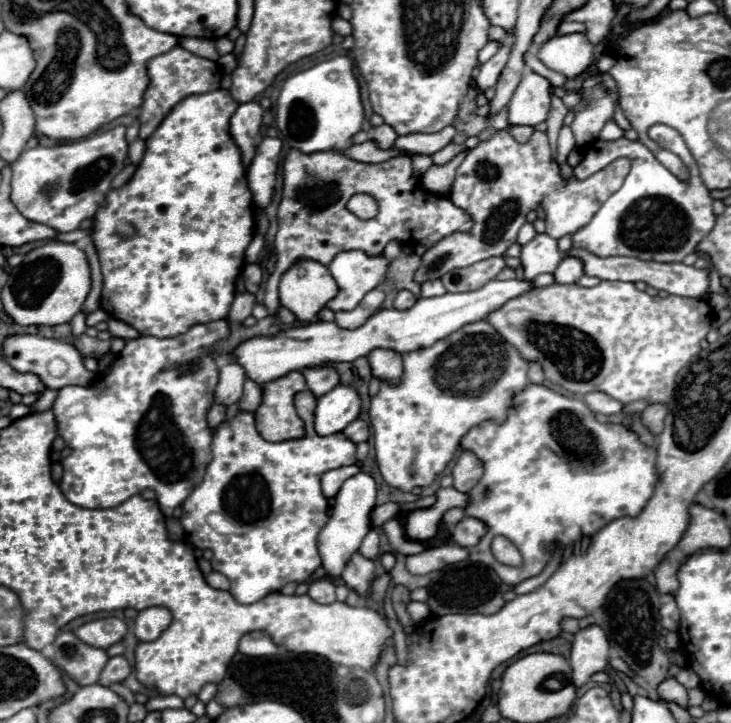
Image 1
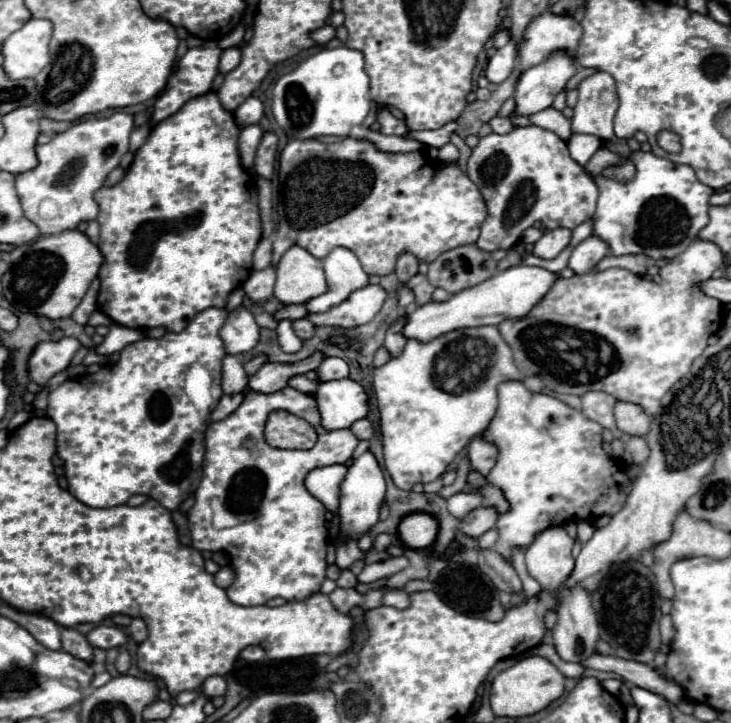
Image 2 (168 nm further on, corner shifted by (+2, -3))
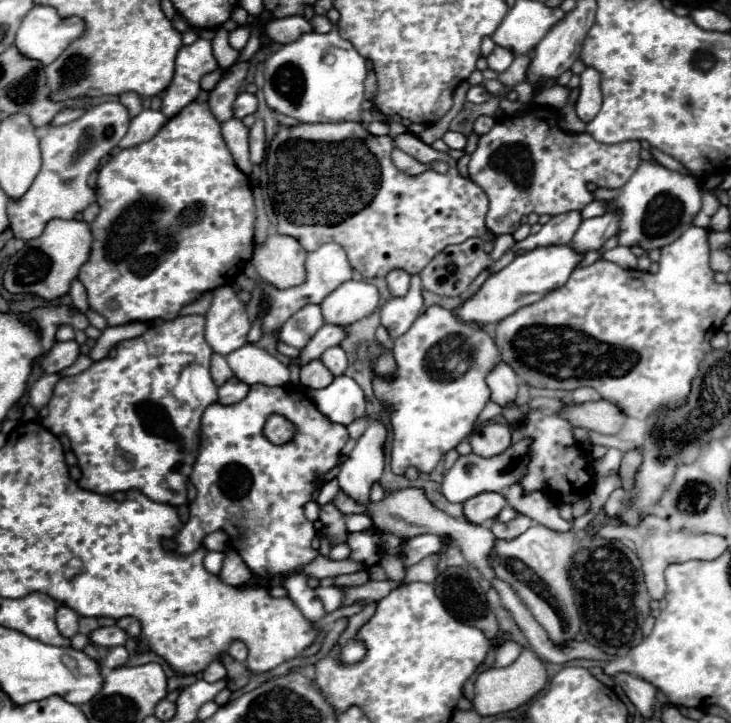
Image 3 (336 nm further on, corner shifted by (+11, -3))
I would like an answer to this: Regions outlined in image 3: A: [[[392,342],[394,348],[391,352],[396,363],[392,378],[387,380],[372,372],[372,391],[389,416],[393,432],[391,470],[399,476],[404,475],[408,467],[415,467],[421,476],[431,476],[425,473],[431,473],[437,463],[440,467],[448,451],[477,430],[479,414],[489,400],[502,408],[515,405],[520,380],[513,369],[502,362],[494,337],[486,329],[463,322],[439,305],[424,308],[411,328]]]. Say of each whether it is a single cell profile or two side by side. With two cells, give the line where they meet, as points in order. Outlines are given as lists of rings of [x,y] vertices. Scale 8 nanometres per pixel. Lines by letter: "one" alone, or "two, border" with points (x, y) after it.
A: two, border (502, 362), (499, 362), (485, 377), (490, 399)

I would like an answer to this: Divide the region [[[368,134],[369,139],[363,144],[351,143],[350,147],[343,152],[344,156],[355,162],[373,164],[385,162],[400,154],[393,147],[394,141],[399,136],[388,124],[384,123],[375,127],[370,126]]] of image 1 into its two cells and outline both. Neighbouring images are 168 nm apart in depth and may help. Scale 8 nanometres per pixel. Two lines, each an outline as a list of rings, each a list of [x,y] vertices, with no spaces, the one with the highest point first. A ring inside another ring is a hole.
[[[386,123],[375,127],[370,126],[368,129],[368,134],[369,140],[375,142],[376,146],[378,146],[380,150],[388,150],[389,148],[393,148],[394,141],[399,138],[394,129]]]
[[[367,139],[363,144],[351,143],[343,154],[346,158],[350,158],[355,162],[373,164],[385,162],[400,153],[394,147],[388,150],[380,150],[375,142]]]

